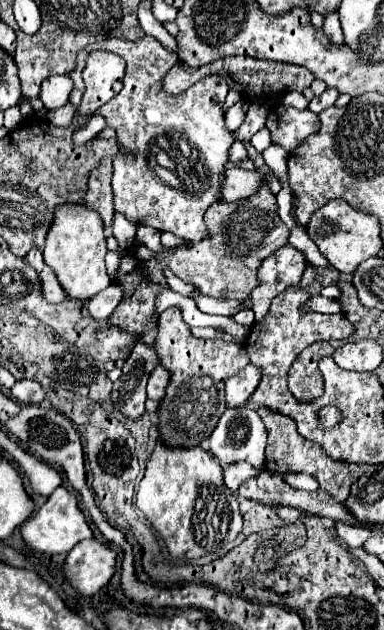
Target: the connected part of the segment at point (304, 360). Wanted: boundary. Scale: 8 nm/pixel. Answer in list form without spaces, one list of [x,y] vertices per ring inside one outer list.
[[[340,341],[314,343],[306,347],[298,359],[292,363],[288,373],[288,389],[300,401],[312,401],[324,391],[324,377],[318,369],[318,361],[324,357],[332,357],[332,353],[340,347]]]

